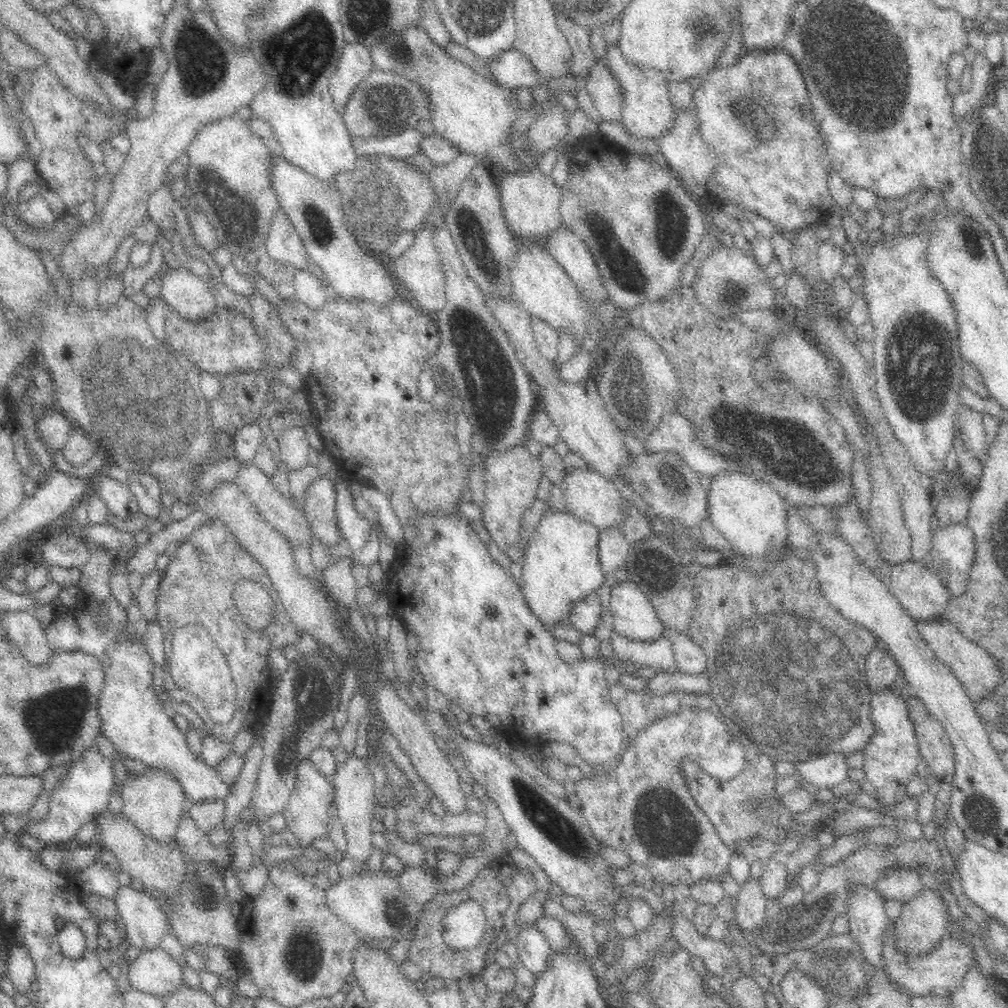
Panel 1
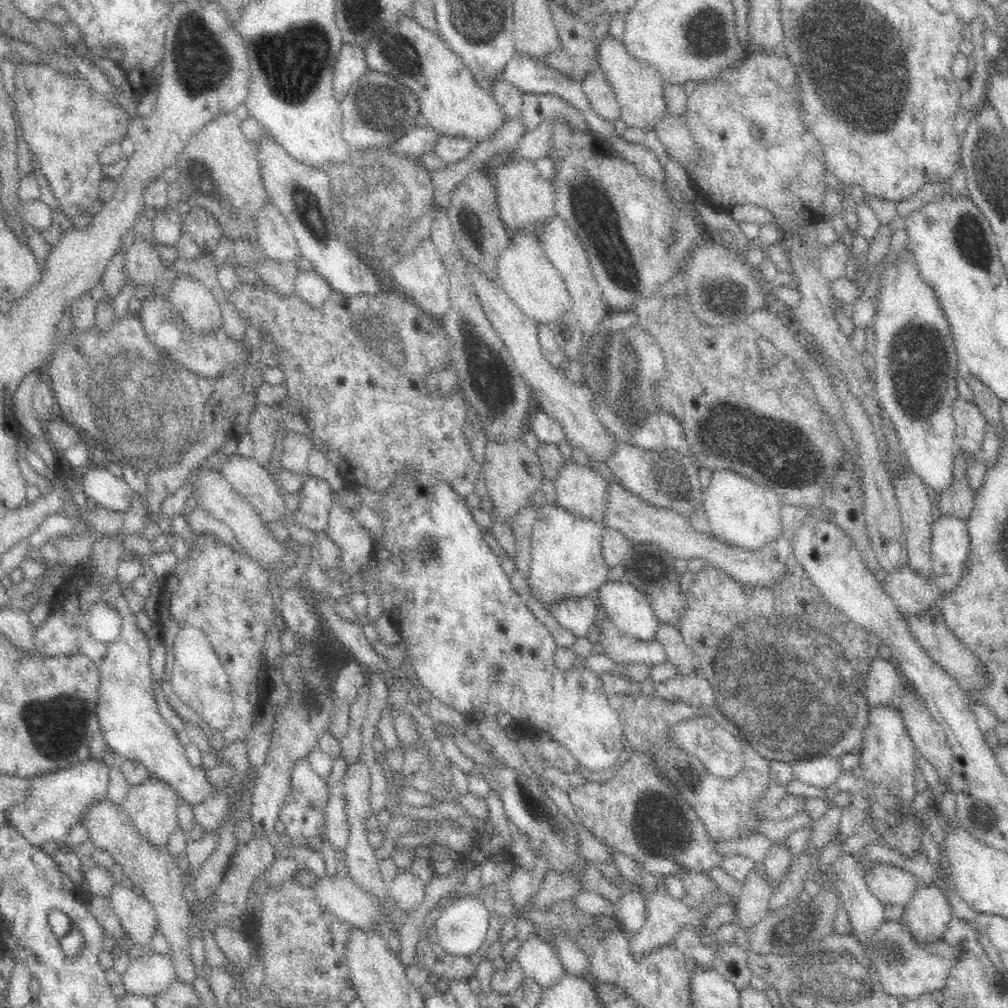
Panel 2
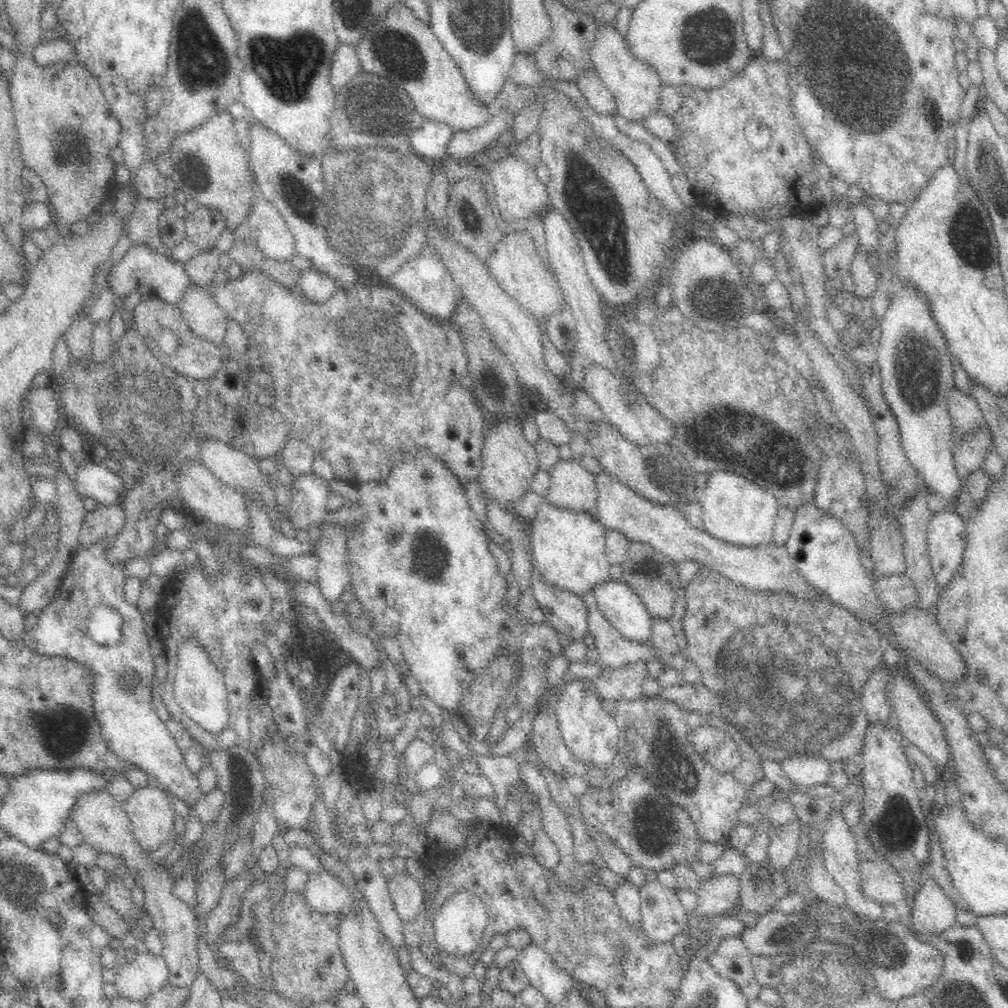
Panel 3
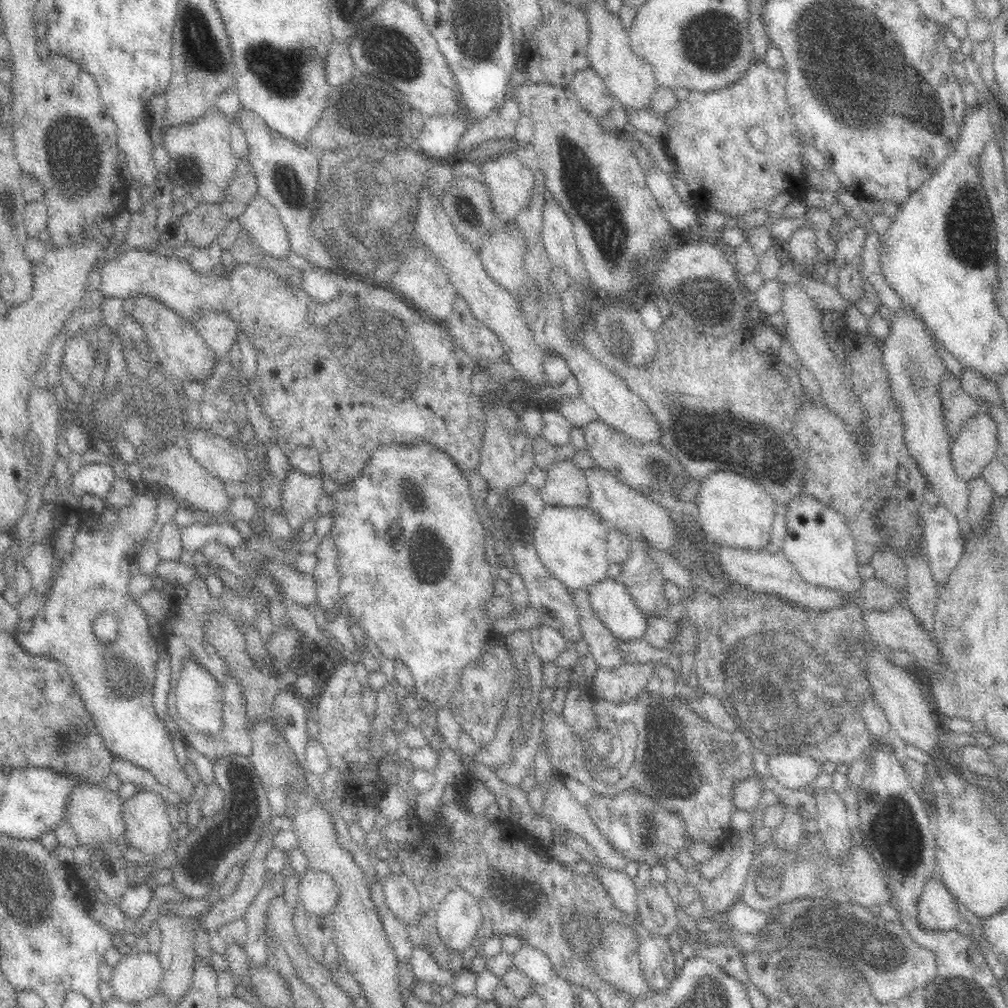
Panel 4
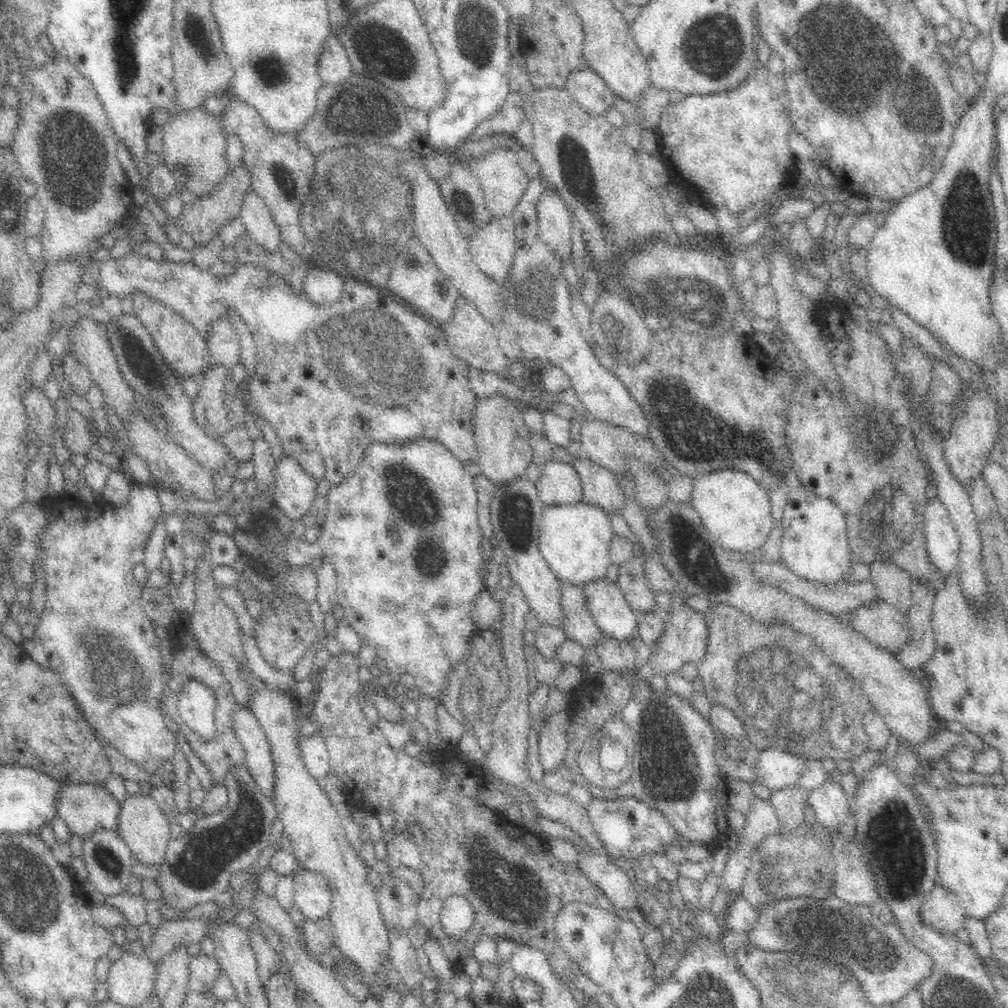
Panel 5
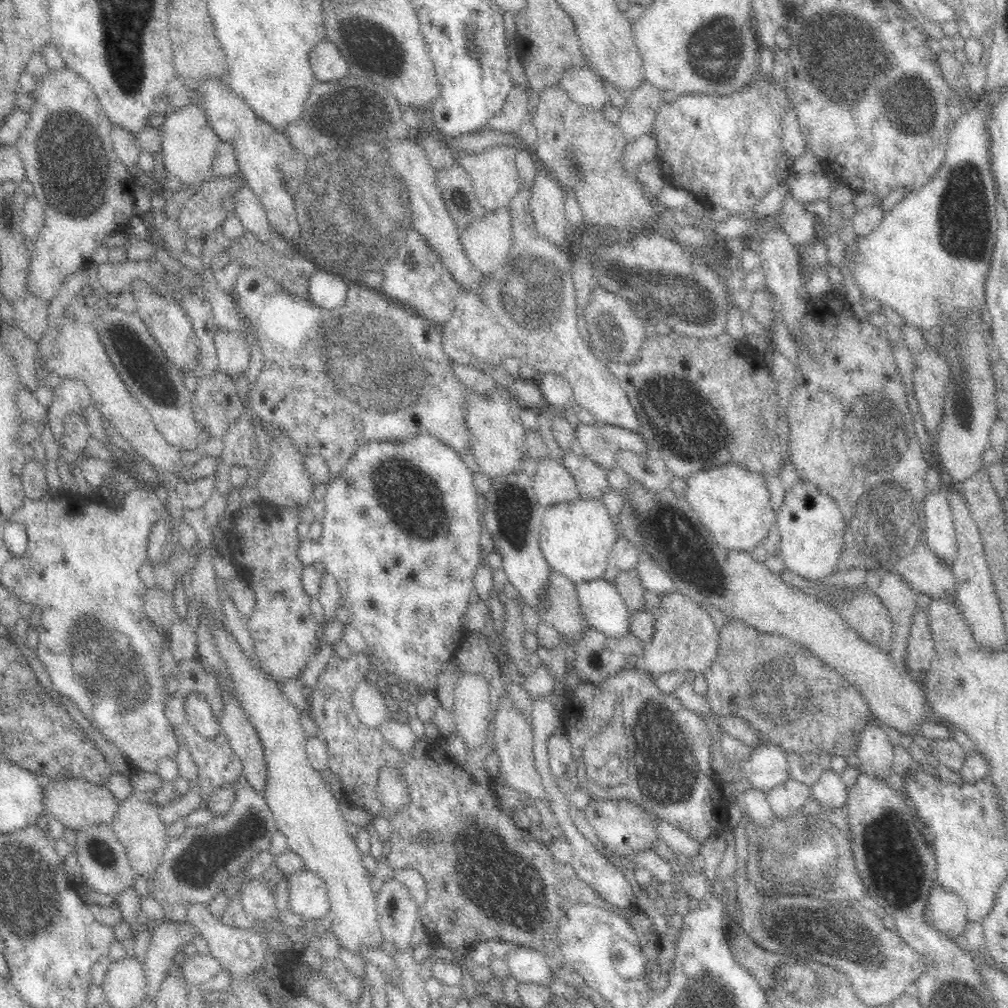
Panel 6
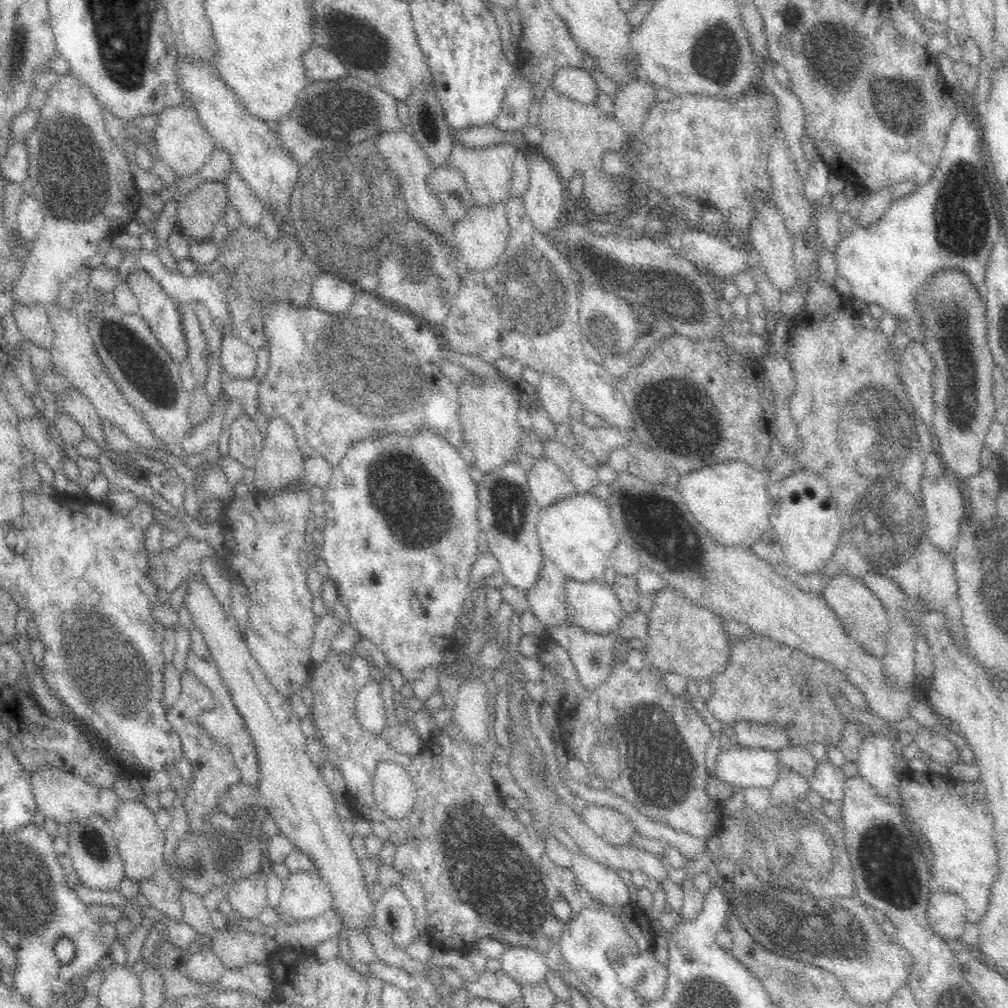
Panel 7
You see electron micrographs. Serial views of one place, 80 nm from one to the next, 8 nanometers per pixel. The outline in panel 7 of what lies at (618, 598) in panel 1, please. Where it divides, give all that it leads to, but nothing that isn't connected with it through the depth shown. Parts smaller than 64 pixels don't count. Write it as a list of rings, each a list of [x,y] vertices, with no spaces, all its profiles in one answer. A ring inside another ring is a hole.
[[[565,578],[564,591],[570,624],[586,632],[606,635],[625,615],[611,586],[602,580],[581,583]]]

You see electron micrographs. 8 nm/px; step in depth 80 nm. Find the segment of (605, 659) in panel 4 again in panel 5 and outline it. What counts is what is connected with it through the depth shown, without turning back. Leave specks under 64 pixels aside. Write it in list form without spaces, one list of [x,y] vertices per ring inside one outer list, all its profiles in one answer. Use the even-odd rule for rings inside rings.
[[[558,578],[558,587],[560,587],[560,607],[562,607],[560,628],[564,631],[564,636],[585,648],[594,648],[594,644],[603,634],[586,609],[582,586]]]

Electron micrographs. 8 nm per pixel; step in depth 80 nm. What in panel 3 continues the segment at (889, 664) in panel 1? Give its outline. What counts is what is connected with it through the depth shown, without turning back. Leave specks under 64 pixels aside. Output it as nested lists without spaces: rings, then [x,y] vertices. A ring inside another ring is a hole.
[[[879,668],[868,677],[868,682],[861,692],[861,705],[869,725],[885,727],[891,722],[890,705],[886,703],[884,688],[886,671]]]

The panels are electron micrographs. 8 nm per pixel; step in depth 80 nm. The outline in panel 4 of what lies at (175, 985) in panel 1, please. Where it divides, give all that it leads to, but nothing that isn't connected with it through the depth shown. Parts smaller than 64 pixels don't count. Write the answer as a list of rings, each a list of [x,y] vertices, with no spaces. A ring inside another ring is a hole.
[[[136,950],[122,956],[112,967],[109,984],[113,998],[125,1004],[138,1005],[151,998],[159,991],[160,978],[162,978],[162,967],[158,961],[157,953],[150,950]]]

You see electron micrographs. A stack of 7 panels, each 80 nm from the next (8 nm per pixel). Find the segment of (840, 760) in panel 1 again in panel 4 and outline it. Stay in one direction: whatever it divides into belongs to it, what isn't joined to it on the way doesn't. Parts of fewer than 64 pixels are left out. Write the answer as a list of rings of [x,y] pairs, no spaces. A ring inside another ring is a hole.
[[[767,751],[766,768],[769,776],[786,789],[803,790],[823,770],[822,763],[799,754],[780,752],[771,754]]]

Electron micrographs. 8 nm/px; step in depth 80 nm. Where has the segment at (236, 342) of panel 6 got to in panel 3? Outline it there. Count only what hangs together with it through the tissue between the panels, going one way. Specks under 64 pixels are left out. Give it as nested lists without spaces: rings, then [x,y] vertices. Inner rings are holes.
[[[190,287],[178,309],[196,337],[224,346],[230,320],[202,287]]]

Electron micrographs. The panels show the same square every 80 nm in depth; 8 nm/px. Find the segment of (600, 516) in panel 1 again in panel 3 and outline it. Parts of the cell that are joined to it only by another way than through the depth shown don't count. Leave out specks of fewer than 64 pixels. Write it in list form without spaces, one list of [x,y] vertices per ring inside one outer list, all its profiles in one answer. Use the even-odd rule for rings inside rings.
[[[560,459],[549,472],[549,488],[544,502],[557,508],[596,514],[596,487],[594,475],[577,460]]]

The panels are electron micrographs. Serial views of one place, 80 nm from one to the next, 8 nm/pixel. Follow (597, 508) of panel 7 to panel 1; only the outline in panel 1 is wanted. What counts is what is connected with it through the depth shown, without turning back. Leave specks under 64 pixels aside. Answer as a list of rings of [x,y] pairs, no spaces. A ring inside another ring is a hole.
[[[549,508],[546,515],[538,522],[534,534],[529,538],[519,583],[530,610],[548,627],[554,622],[566,622],[566,619],[562,618],[570,610],[570,606],[584,600],[589,594],[596,593],[596,590],[604,584],[605,573],[600,564],[598,546],[600,531],[597,526],[575,518],[566,510],[556,511]]]

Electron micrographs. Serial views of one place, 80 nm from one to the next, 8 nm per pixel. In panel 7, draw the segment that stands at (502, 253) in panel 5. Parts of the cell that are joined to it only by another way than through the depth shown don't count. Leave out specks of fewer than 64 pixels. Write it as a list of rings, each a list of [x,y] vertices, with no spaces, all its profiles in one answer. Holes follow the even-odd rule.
[[[504,202],[492,204],[474,204],[468,208],[466,218],[456,220],[452,226],[451,242],[456,246],[457,259],[464,262],[468,271],[478,271],[493,267],[508,244],[508,223]]]

